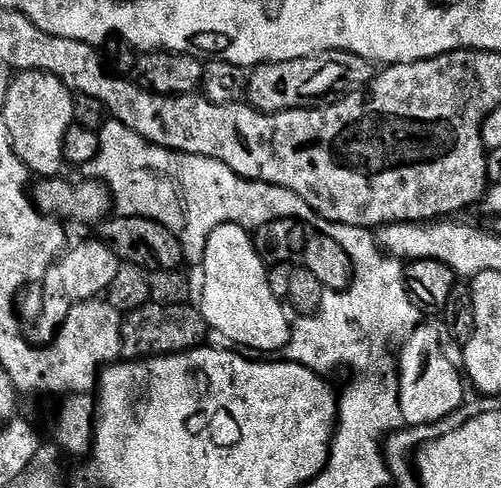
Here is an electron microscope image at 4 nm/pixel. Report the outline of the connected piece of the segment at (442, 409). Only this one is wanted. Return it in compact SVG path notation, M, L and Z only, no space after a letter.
M417 329L416 332L412 334L403 344L404 350L402 354L400 353L398 358L398 379L400 381L400 405L402 406L402 418L404 419L404 424L410 426L413 424L414 427L420 428L423 424L436 424L439 420L444 420L447 416L452 416L456 411L459 410L460 407L464 404L464 384L466 388L466 380L462 375L461 369L457 367L457 365L452 364L450 362L450 358L446 358L446 354L444 353L444 348L442 347L442 343L440 344L440 340L436 336L427 336L424 332L425 329Z

